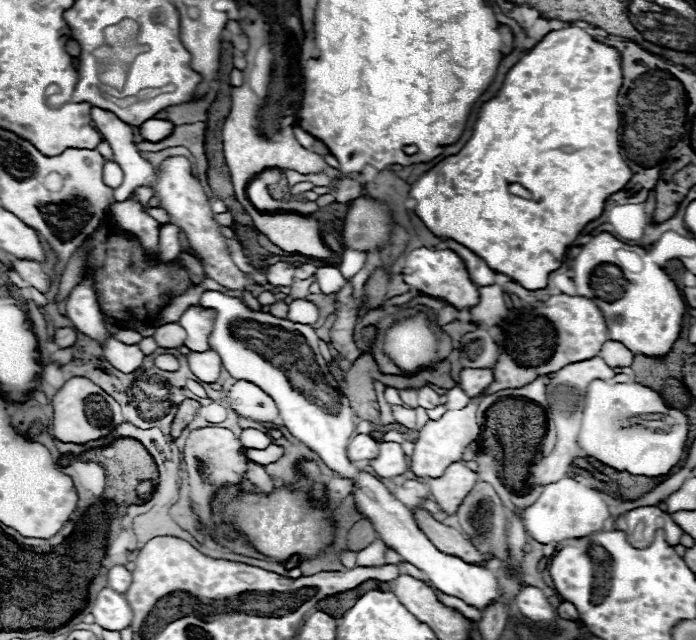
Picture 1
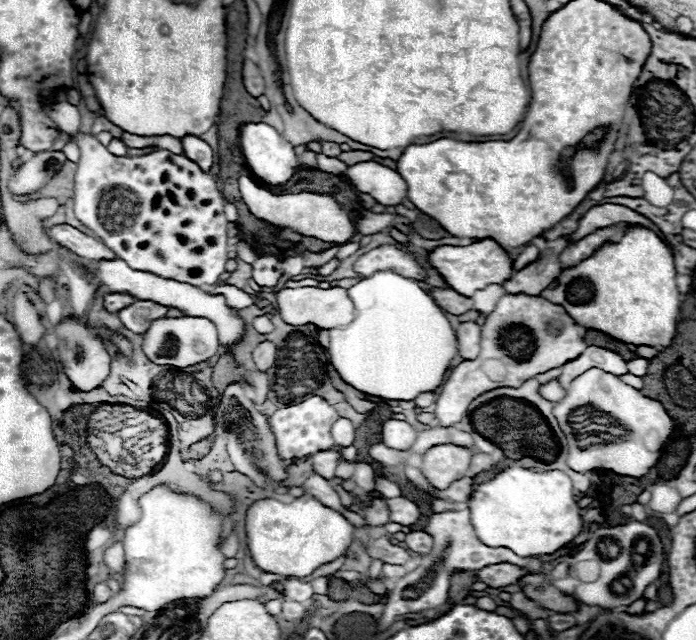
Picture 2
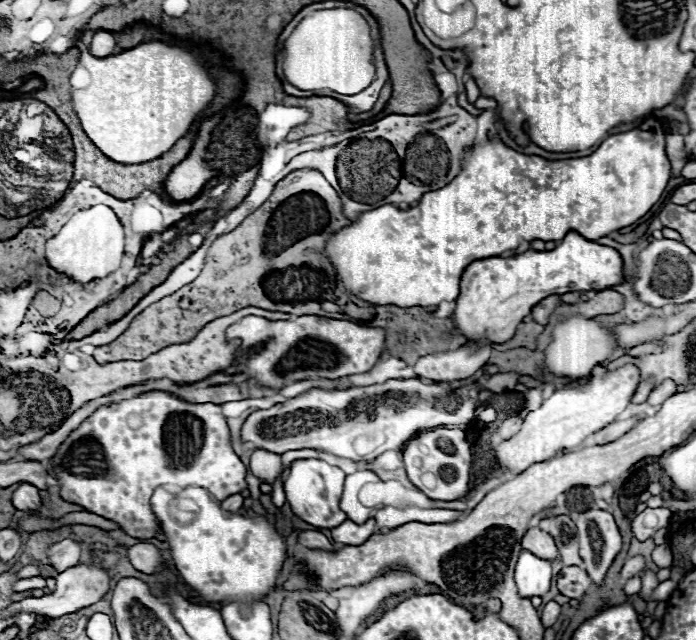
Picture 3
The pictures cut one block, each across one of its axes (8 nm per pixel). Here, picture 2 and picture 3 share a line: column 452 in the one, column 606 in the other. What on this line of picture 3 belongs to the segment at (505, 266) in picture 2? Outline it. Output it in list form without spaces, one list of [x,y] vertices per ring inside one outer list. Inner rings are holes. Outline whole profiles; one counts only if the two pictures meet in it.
[[[568,232],[560,246],[550,252],[528,250],[514,258],[494,256],[472,262],[462,274],[454,324],[468,342],[506,342],[514,336],[522,318],[528,316],[544,298],[566,292],[602,292],[622,282],[626,282],[626,278],[624,262],[618,250],[586,240],[584,236],[578,236],[578,232]]]

